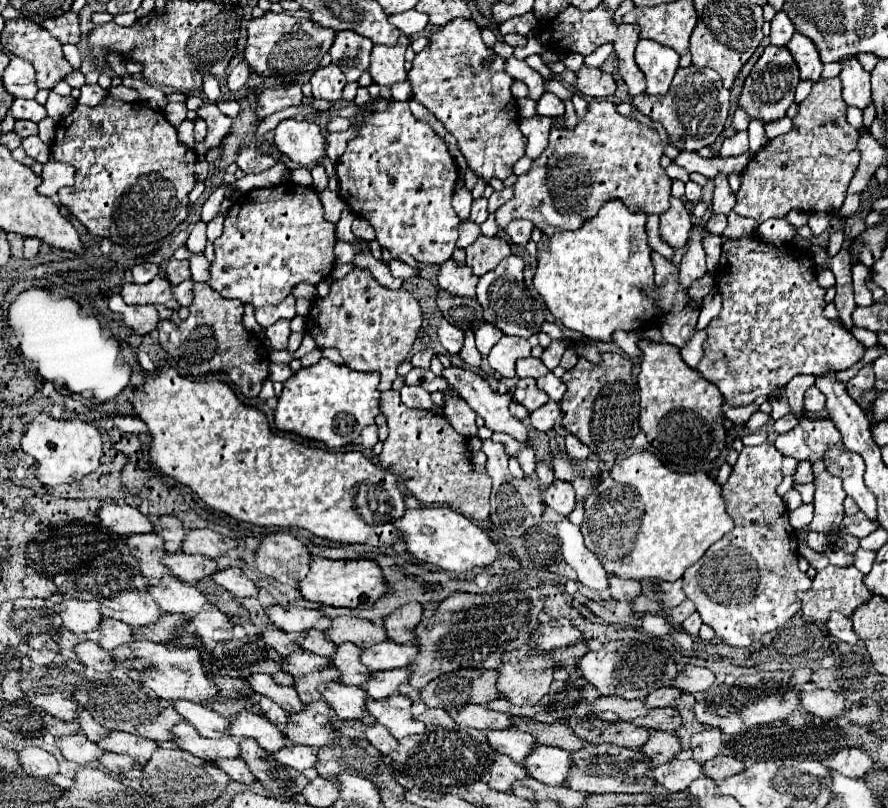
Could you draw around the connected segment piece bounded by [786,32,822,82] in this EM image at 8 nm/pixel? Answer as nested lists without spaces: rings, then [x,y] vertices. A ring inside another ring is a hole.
[[[796,32],[786,48],[790,50],[790,54],[794,56],[794,60],[800,68],[800,78],[810,80],[810,82],[818,82],[820,74],[822,74],[822,62],[820,62],[818,50],[812,44],[812,40],[808,40],[806,36]]]

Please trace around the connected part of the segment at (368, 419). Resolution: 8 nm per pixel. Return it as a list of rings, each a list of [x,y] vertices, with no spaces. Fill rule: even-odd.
[[[322,358],[320,362],[312,364],[310,368],[298,370],[284,382],[284,390],[282,390],[282,394],[278,398],[278,406],[276,406],[274,424],[280,432],[294,432],[306,440],[322,442],[328,448],[346,446],[346,444],[350,444],[350,440],[354,440],[362,432],[362,428],[374,424],[374,418],[380,414],[378,382],[380,382],[380,376],[376,372],[364,374],[364,372],[348,370],[348,366],[338,366],[338,364],[330,362],[328,358]]]

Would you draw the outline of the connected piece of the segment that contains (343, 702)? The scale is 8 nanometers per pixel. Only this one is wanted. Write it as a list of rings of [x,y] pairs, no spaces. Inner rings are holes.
[[[326,682],[320,684],[320,694],[342,720],[358,720],[366,716],[366,692],[360,686]]]

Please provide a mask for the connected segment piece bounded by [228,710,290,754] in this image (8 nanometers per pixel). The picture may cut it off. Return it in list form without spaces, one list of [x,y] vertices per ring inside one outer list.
[[[240,710],[240,712],[230,716],[228,732],[232,736],[236,736],[236,738],[252,738],[252,740],[256,740],[258,746],[264,748],[270,754],[278,752],[280,748],[290,744],[290,740],[280,732],[280,728],[276,724],[272,724],[264,716],[248,712],[248,710]]]

